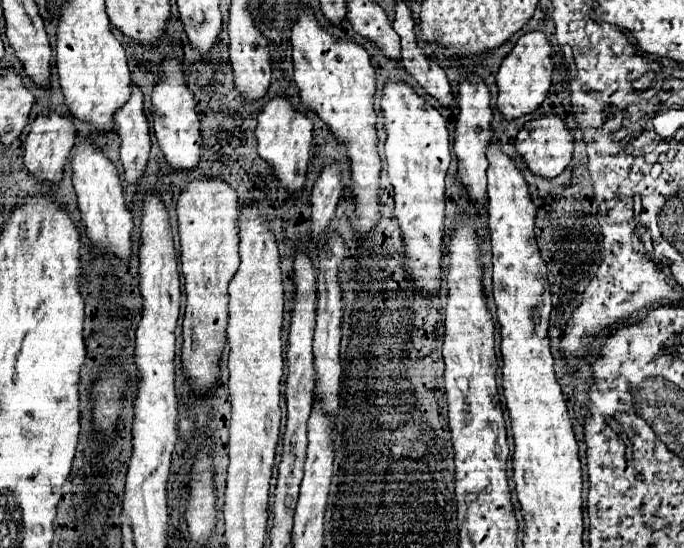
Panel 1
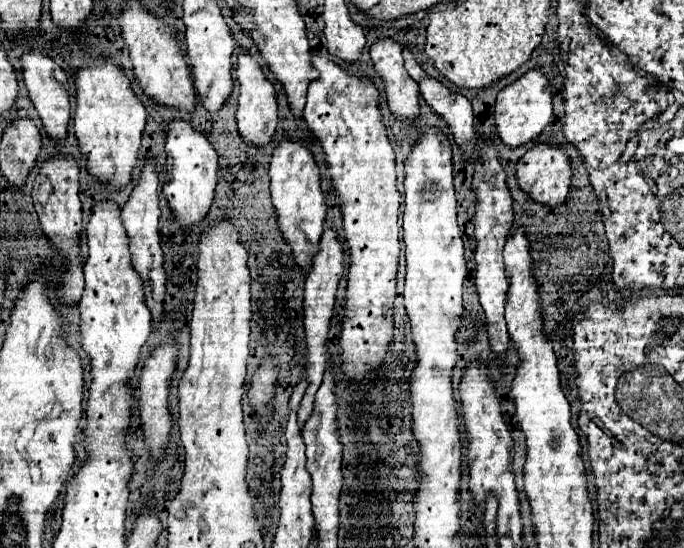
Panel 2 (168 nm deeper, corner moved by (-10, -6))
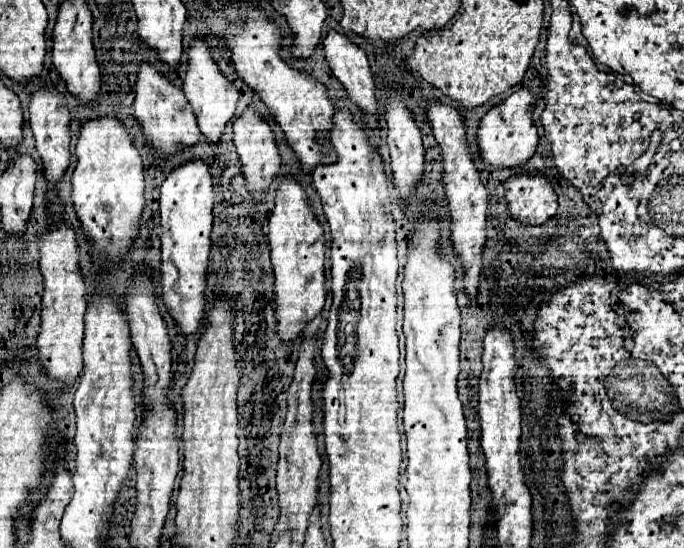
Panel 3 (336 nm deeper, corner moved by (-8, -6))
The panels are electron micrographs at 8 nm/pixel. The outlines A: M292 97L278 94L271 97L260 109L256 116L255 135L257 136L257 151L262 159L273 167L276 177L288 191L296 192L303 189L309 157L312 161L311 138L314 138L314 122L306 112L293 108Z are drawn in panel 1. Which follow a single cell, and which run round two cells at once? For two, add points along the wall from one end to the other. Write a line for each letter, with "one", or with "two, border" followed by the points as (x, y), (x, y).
A: one

